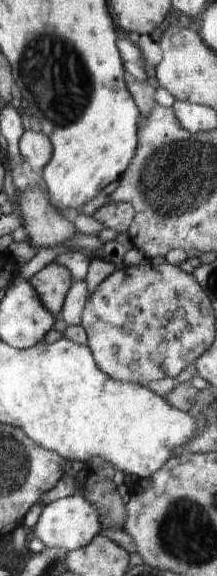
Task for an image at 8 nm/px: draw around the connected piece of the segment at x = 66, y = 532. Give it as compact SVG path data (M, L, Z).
M74 494L46 504L40 513L38 523L30 532L30 537L37 537L45 547L75 550L92 543L92 539L101 533L102 528L102 519L96 511L96 505L92 505L92 501L82 494Z

